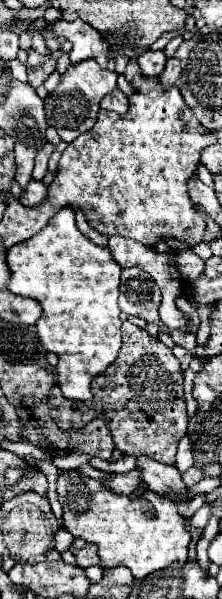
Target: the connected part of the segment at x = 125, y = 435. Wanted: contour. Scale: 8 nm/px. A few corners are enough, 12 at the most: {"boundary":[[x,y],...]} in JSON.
{"boundary":[[132,322],[116,390],[50,408],[62,430],[102,410],[124,454],[174,464],[188,430],[180,362]]}

